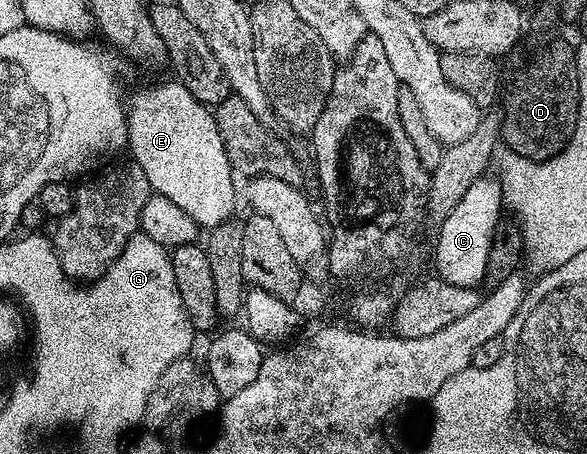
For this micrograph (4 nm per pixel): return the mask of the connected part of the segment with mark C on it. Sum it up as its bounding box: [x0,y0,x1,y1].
[434,177,504,288]

